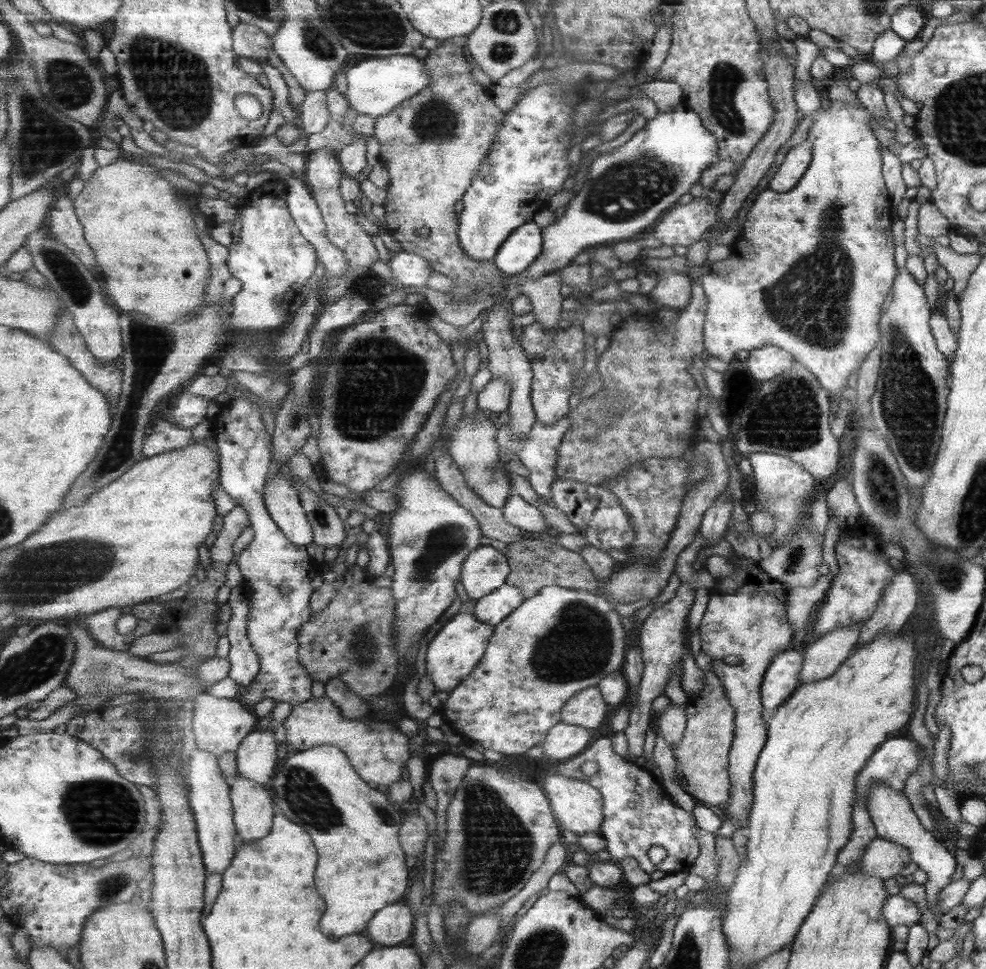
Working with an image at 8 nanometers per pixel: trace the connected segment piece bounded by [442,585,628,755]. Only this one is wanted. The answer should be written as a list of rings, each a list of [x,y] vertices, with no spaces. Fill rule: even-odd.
[[[558,585],[547,586],[540,591],[540,594],[527,599],[517,612],[514,612],[505,622],[502,622],[502,625],[497,627],[495,639],[492,640],[486,657],[483,658],[475,672],[469,678],[466,678],[461,686],[450,692],[449,699],[443,704],[442,715],[444,716],[445,728],[450,737],[464,739],[467,742],[479,742],[485,749],[491,749],[503,755],[520,755],[532,750],[534,746],[543,745],[550,731],[563,722],[563,709],[569,704],[571,698],[591,687],[599,687],[607,677],[624,669],[627,663],[628,631],[625,628],[623,616],[614,607],[615,603],[604,596],[602,592],[578,590]]]

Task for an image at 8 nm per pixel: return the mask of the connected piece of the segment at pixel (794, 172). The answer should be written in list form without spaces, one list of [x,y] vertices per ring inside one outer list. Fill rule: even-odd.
[[[807,141],[793,147],[769,182],[769,189],[780,193],[789,192],[802,179],[810,165],[811,157],[811,145]]]

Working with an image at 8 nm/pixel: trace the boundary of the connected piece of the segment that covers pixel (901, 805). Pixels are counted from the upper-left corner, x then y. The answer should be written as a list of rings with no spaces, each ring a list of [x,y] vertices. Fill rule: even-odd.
[[[872,783],[868,789],[868,806],[870,818],[876,828],[877,836],[892,842],[902,844],[910,849],[910,858],[920,870],[928,874],[924,883],[926,889],[926,906],[930,912],[941,918],[940,898],[944,888],[952,882],[952,876],[956,872],[956,859],[941,843],[937,835],[932,835],[926,827],[922,826],[918,815],[913,811],[911,802],[903,791],[890,788],[886,783]]]

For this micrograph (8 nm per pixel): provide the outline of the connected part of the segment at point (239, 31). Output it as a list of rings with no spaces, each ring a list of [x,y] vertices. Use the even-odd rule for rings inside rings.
[[[242,23],[234,29],[235,50],[244,58],[252,58],[261,63],[268,61],[268,52],[272,54],[275,39],[259,26]]]

